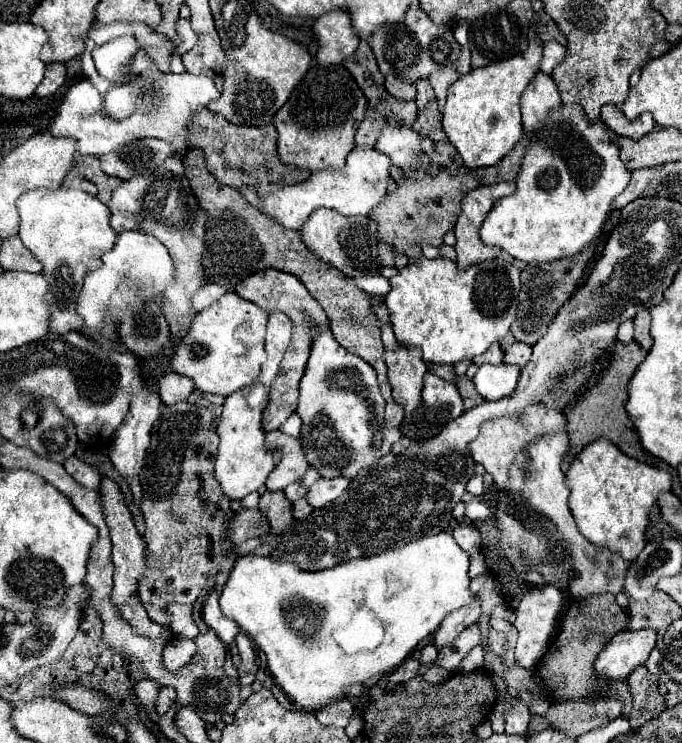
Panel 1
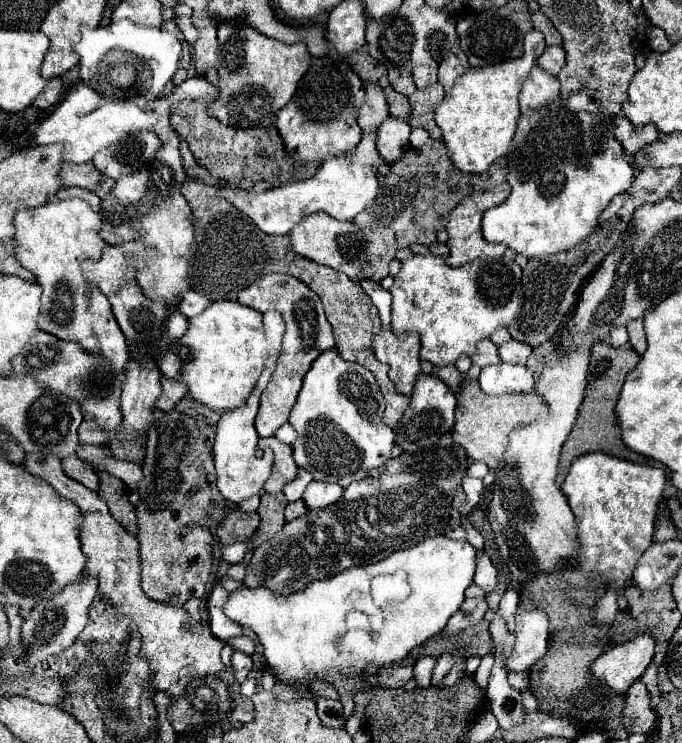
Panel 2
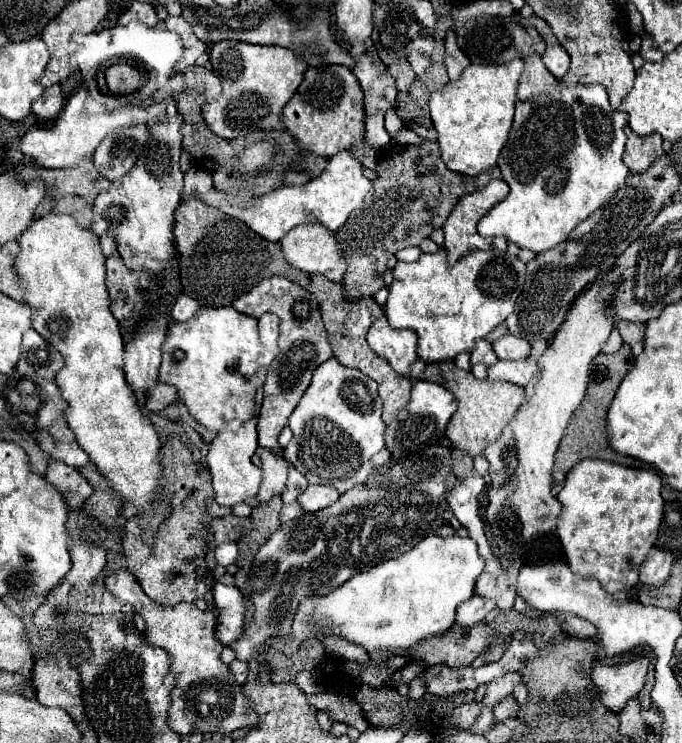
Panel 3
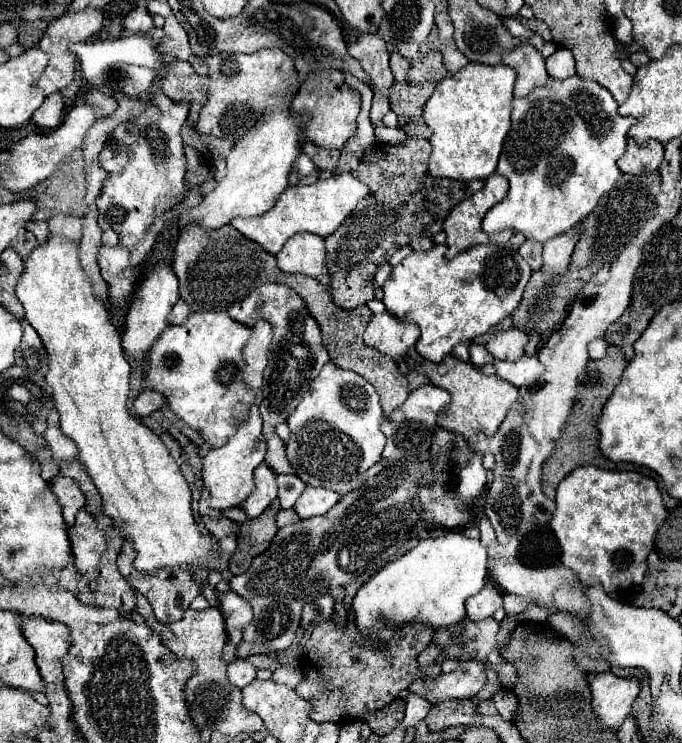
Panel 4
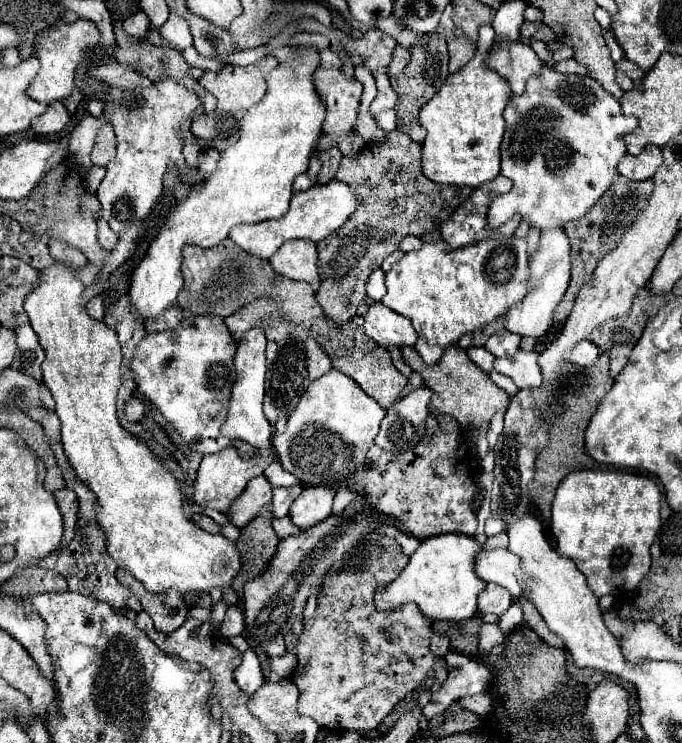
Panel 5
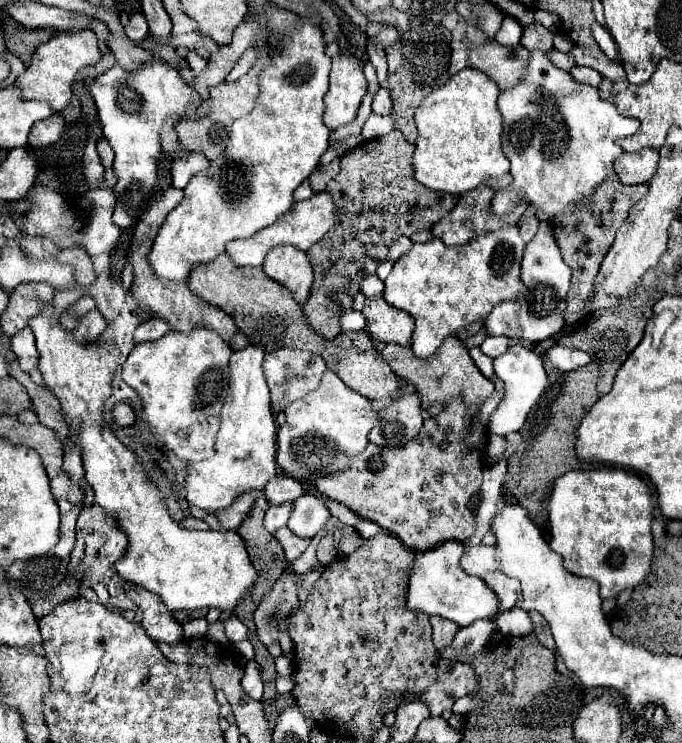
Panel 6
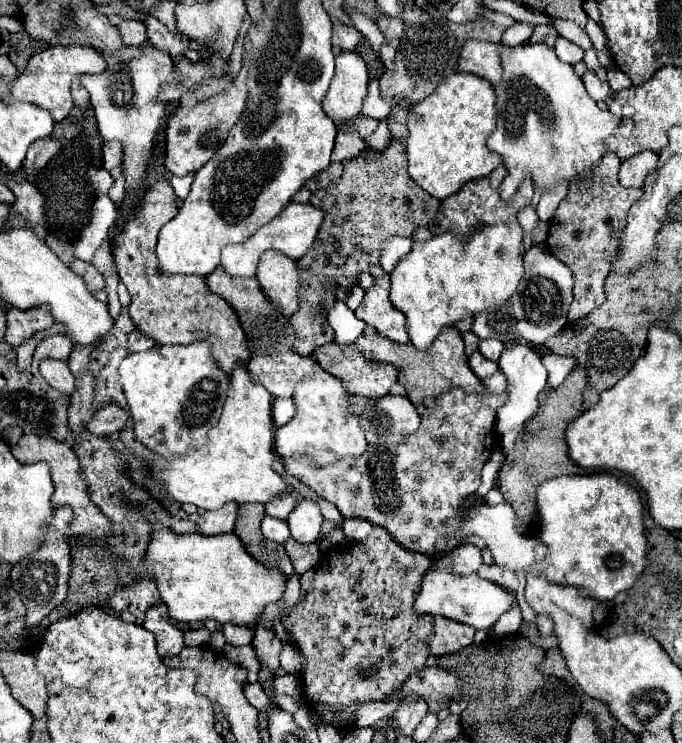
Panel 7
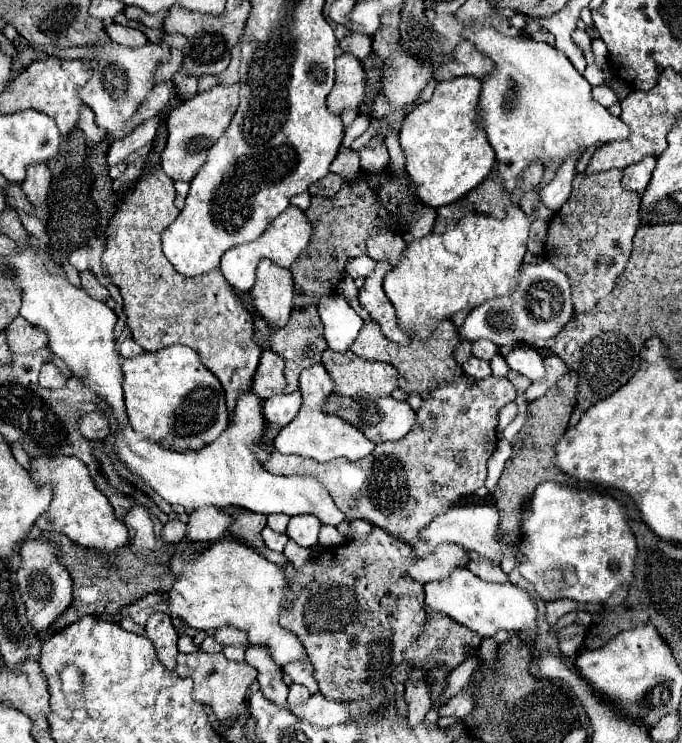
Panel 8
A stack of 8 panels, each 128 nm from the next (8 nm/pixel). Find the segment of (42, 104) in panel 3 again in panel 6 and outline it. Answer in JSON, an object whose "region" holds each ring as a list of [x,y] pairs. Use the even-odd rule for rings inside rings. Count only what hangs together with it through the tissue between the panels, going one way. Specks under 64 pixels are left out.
{"region":[[[54,114],[46,122],[38,122],[38,126],[34,126],[34,130],[30,130],[28,146],[30,148],[46,148],[46,146],[58,142],[62,130],[64,130],[64,122],[58,114]]]}

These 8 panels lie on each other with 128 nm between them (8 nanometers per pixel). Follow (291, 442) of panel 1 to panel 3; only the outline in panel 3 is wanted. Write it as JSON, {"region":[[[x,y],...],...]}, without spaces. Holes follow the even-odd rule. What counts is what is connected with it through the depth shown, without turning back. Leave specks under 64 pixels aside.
{"region":[[[258,448],[256,454],[260,456],[260,470],[262,470],[262,484],[260,484],[260,492],[258,492],[256,500],[258,500],[258,504],[264,504],[272,496],[282,494],[288,464],[280,454],[274,454],[270,450]]]}

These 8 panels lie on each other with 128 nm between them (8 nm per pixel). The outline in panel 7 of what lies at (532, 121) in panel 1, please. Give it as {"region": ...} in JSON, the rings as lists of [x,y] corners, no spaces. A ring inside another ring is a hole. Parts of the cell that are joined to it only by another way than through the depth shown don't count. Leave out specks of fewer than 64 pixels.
{"region":[[[468,40],[460,50],[456,72],[470,72],[480,78],[486,78],[492,84],[498,84],[502,78],[500,44]]]}

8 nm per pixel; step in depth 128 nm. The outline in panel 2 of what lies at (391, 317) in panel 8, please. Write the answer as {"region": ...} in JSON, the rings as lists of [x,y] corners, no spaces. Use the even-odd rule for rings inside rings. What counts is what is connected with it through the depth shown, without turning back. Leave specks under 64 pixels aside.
{"region":[[[380,328],[372,340],[372,350],[380,362],[390,366],[390,380],[398,392],[410,396],[416,376],[420,374],[420,338],[418,334],[394,334],[390,328]]]}

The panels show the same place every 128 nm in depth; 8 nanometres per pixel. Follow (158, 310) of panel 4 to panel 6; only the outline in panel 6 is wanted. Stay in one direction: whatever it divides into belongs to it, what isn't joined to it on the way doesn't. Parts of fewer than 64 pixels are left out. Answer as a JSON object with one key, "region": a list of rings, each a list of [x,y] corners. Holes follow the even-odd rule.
{"region":[[[300,16],[298,26],[286,34],[280,34],[278,42],[272,44],[276,50],[268,52],[270,64],[266,64],[258,76],[260,96],[254,110],[232,124],[226,150],[212,160],[204,172],[190,180],[190,184],[184,188],[182,204],[166,216],[154,240],[148,260],[154,272],[164,280],[188,280],[190,270],[212,262],[218,254],[222,254],[226,242],[248,238],[264,226],[274,224],[292,206],[292,192],[310,176],[312,170],[316,170],[322,154],[330,146],[332,132],[322,122],[322,112],[332,60],[326,54],[320,20],[316,16]]]}

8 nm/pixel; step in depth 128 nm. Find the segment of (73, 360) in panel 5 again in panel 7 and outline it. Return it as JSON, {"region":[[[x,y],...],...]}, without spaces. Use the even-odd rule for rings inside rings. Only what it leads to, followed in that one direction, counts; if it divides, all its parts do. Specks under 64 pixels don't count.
{"region":[[[46,358],[40,362],[40,374],[52,388],[56,388],[64,394],[72,394],[74,376],[68,370],[68,362],[58,362],[58,360]],[[156,522],[144,564],[154,568],[154,580],[162,602],[168,606],[170,618],[178,622],[214,620],[246,628],[258,626],[262,622],[264,608],[282,598],[288,582],[278,568],[266,568],[256,562],[232,532],[218,536],[180,536]]]}

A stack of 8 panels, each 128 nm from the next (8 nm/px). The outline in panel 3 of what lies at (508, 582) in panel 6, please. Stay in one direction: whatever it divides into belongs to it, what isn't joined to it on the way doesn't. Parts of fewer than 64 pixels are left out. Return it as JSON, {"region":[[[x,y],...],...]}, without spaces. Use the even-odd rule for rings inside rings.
{"region":[[[472,596],[470,600],[462,602],[462,606],[458,606],[456,624],[460,624],[460,626],[474,626],[478,622],[484,622],[486,614],[490,610],[494,610],[494,608],[496,608],[496,600],[484,598],[484,596]]]}

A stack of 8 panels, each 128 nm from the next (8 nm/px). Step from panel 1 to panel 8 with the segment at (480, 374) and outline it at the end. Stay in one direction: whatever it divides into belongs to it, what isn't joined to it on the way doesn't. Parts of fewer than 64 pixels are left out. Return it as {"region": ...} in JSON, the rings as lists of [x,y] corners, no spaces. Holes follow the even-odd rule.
{"region":[[[518,346],[506,356],[506,362],[512,370],[516,370],[518,374],[524,374],[530,380],[542,380],[546,376],[542,356],[532,346]]]}

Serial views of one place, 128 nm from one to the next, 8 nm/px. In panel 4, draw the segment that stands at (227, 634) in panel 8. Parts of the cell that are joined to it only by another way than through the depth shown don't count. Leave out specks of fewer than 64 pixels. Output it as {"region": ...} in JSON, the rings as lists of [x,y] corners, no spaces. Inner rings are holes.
{"region":[[[232,590],[224,596],[220,596],[220,610],[226,622],[226,634],[228,640],[234,644],[240,644],[244,626],[252,620],[252,608],[244,598],[238,598]]]}

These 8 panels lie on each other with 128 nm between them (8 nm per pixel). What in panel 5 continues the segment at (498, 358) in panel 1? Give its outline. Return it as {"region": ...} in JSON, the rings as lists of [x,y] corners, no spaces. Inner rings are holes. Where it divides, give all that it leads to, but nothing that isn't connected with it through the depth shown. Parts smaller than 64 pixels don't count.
{"region":[[[468,348],[466,350],[468,352],[468,356],[470,356],[470,360],[478,366],[478,368],[482,368],[486,374],[490,374],[494,368],[492,368],[492,362],[494,362],[494,356],[486,350],[486,348]]]}

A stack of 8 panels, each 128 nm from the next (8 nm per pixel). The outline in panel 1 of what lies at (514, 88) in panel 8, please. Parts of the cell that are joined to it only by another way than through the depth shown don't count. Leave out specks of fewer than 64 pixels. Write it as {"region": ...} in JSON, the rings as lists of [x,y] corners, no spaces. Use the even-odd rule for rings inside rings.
{"region":[[[554,110],[540,130],[528,134],[528,140],[530,144],[522,156],[516,178],[516,192],[494,204],[480,228],[480,238],[484,244],[502,248],[524,262],[550,262],[562,256],[574,256],[598,238],[602,224],[610,214],[612,200],[622,194],[630,182],[630,172],[620,160],[620,148],[612,142],[602,122],[576,130],[570,114],[564,118]]]}

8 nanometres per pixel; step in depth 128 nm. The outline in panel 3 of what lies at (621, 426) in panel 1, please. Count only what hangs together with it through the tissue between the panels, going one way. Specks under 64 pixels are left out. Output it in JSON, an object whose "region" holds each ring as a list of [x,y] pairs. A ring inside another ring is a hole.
{"region":[[[624,344],[616,354],[612,356],[606,356],[606,354],[598,354],[598,358],[592,362],[592,370],[590,370],[590,382],[588,382],[588,390],[586,390],[586,396],[584,400],[580,402],[580,406],[576,408],[568,428],[566,428],[566,434],[560,442],[560,448],[556,452],[556,464],[552,468],[552,478],[556,482],[556,486],[560,486],[568,474],[568,470],[578,464],[582,458],[602,458],[602,460],[608,460],[608,462],[618,462],[618,464],[624,464],[624,466],[640,466],[640,462],[636,458],[630,458],[630,456],[622,456],[618,454],[610,442],[608,442],[608,432],[606,432],[606,412],[608,412],[608,406],[620,386],[620,382],[624,380],[624,376],[628,374],[630,370],[630,364],[634,362],[634,356],[632,356],[632,350]]]}

